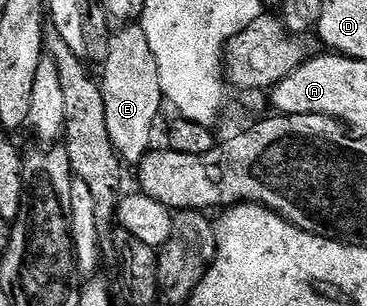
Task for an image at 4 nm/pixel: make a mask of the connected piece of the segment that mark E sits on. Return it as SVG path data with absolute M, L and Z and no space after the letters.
M132 22L120 27L112 35L109 42L109 58L101 61L101 68L103 68L101 87L105 98L105 126L109 126L109 142L113 142L113 150L124 165L137 166L147 153L152 151L151 135L155 132L159 111L165 108L161 78L157 74L157 58L153 58L153 50L149 50L149 38L145 38L145 30L138 23Z

